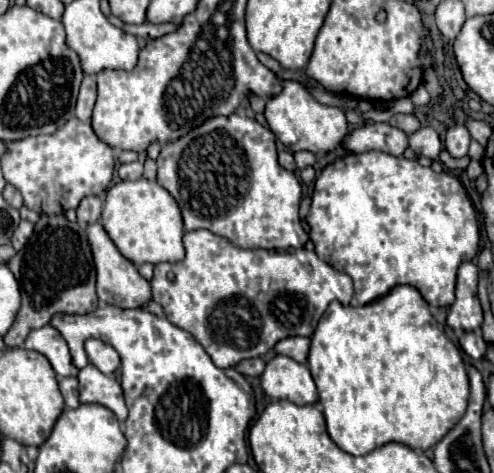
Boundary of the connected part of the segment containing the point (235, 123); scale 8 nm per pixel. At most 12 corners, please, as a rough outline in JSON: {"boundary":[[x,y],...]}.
{"boundary":[[244,114],[162,146],[186,230],[302,248],[300,180]]}

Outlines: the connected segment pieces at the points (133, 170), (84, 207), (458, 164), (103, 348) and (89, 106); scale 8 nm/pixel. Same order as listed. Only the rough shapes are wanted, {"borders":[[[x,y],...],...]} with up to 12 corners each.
{"borders":[[[140,162],[122,164],[118,176],[122,180],[142,178]],[[86,196],[76,208],[80,224],[96,224],[102,200]],[[446,150],[440,152],[440,162],[450,170],[464,170],[470,156],[454,158]],[[86,340],[90,362],[108,376],[120,354],[102,340]],[[84,76],[76,116],[88,122],[96,102],[96,76]]]}

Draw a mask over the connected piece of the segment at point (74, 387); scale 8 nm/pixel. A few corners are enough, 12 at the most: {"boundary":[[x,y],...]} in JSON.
{"boundary":[[60,376],[66,408],[78,408],[78,380]]}

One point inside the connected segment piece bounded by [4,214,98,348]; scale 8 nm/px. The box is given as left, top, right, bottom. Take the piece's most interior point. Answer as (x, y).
(53, 269)

